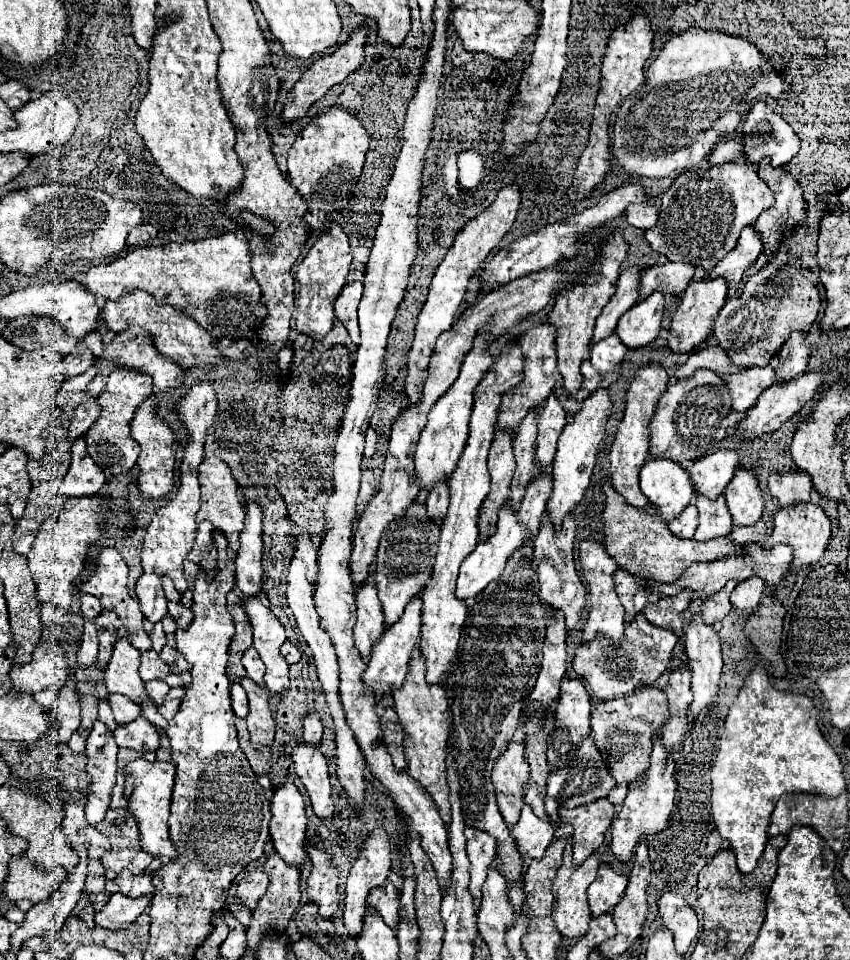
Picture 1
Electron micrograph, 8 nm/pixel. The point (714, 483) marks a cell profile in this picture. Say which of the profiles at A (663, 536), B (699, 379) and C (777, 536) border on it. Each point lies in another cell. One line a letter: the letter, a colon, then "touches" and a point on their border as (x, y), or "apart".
A: apart
B: touches (704, 455)
C: apart

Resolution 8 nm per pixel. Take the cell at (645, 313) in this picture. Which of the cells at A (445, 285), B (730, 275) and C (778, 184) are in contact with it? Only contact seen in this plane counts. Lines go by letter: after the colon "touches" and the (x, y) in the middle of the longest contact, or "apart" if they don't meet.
A: apart
B: apart
C: apart

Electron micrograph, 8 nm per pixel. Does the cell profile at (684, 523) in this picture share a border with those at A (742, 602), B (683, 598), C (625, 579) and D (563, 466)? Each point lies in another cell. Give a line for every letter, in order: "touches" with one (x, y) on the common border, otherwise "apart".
A: apart
B: apart
C: apart
D: apart

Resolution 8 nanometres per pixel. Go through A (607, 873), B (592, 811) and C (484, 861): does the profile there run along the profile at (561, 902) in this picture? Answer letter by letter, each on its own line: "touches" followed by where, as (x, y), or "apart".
A: touches (588, 887)
B: touches (572, 856)
C: apart

